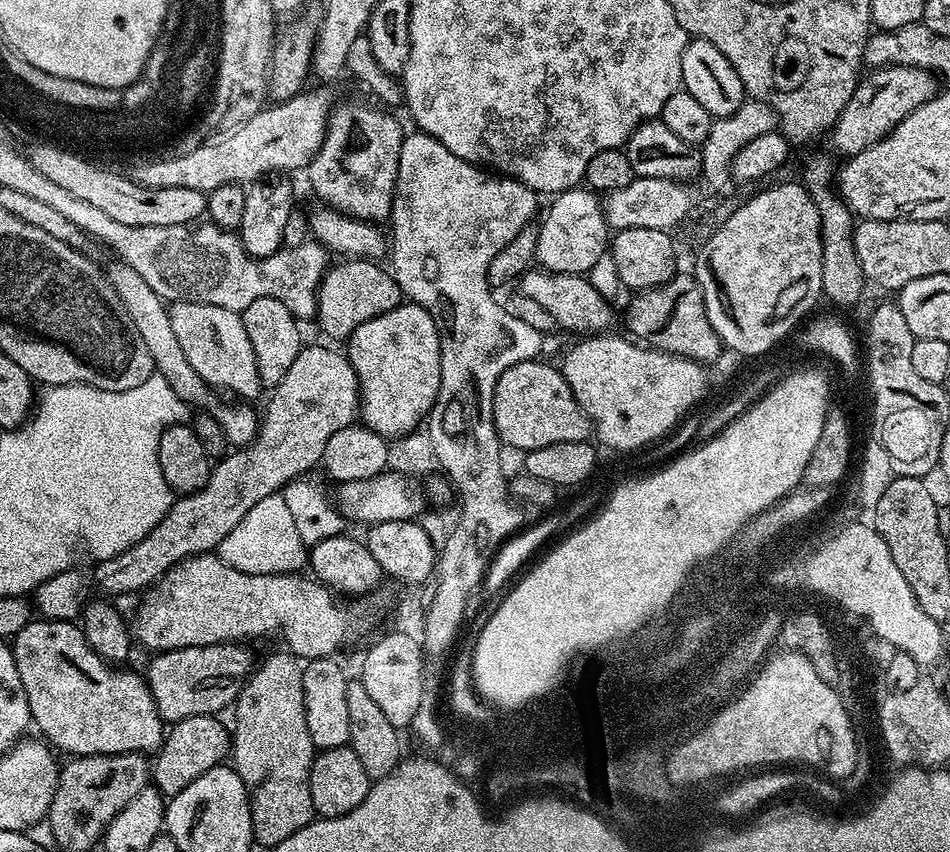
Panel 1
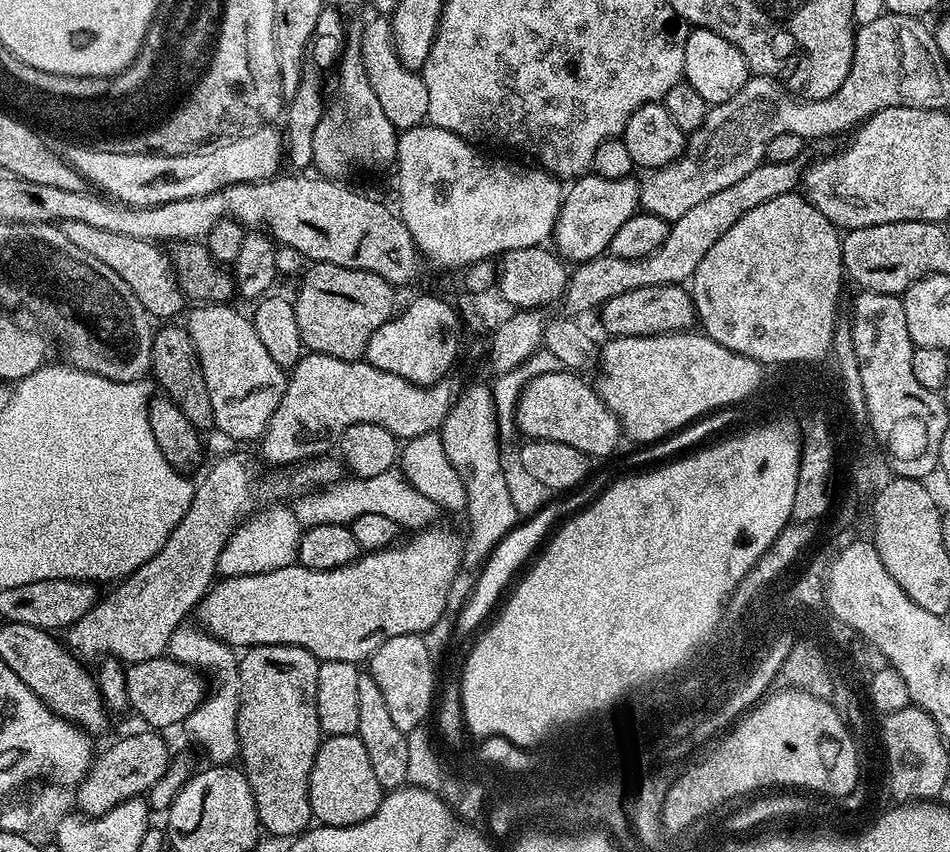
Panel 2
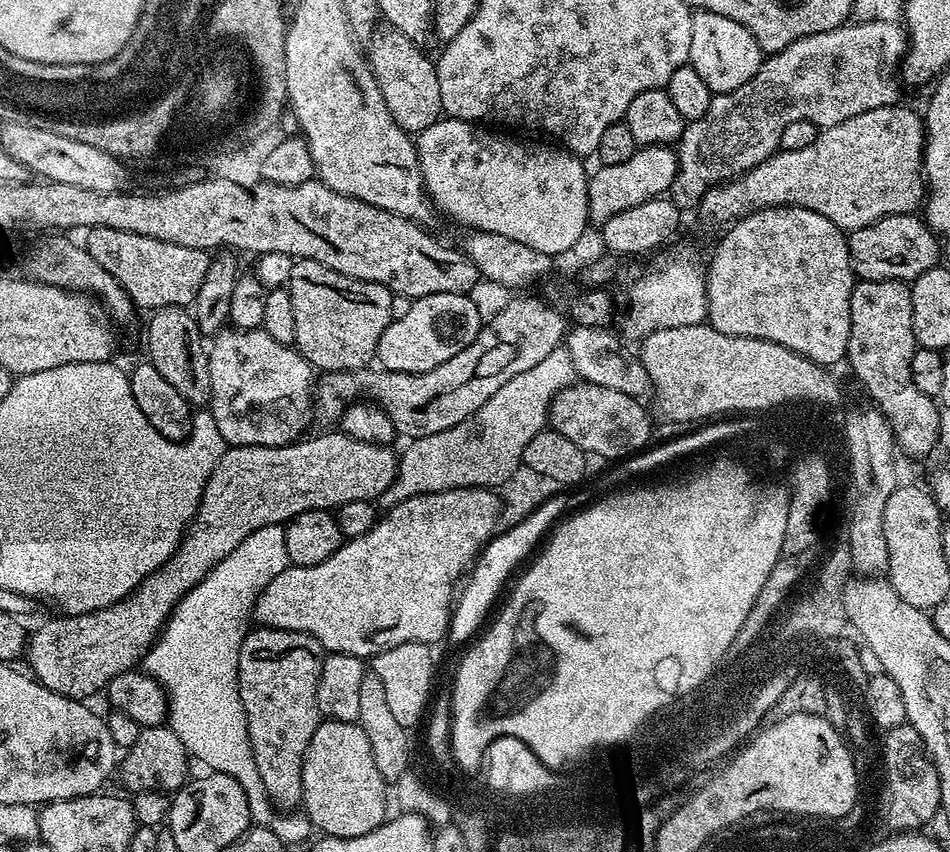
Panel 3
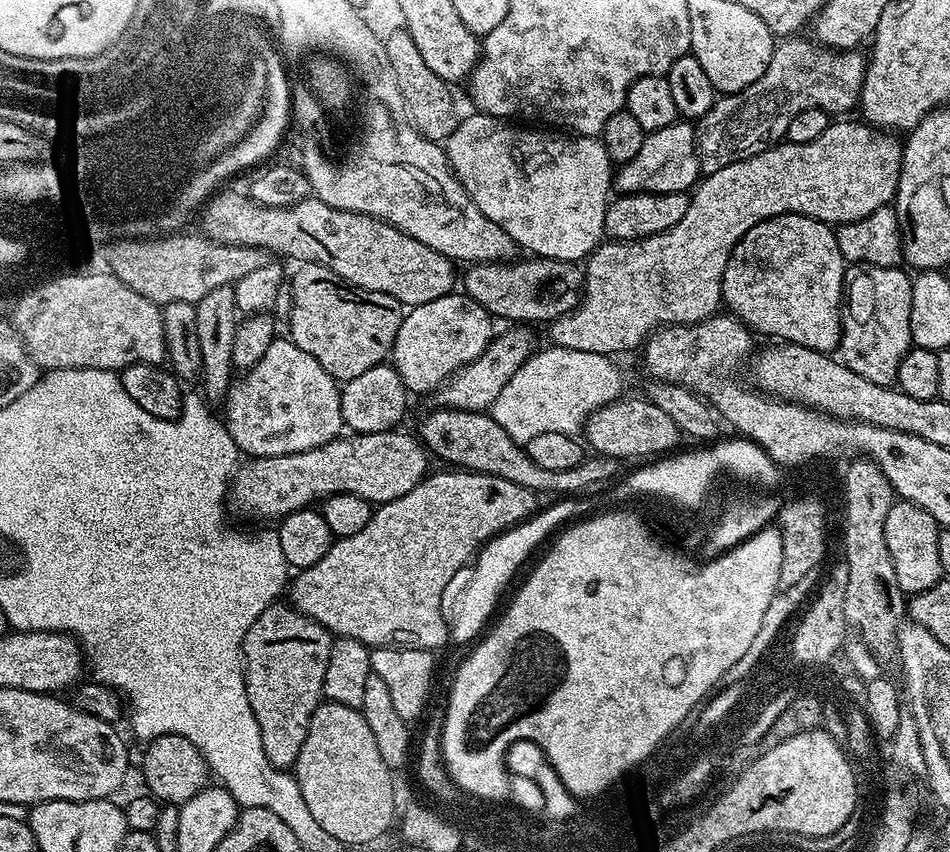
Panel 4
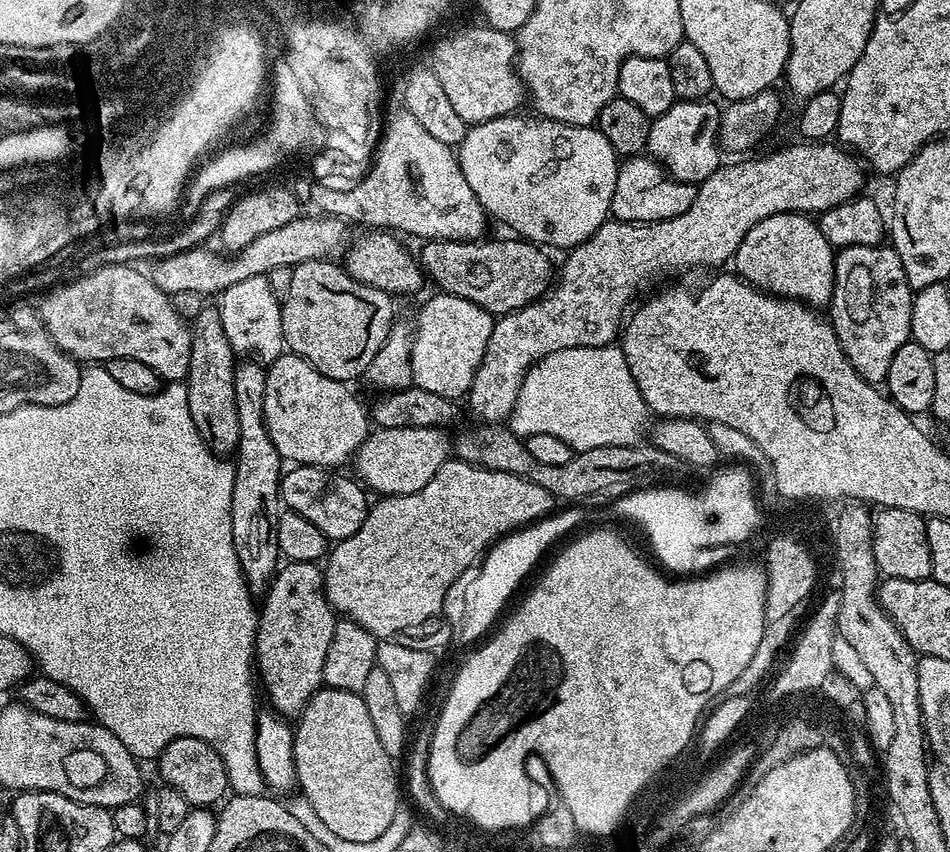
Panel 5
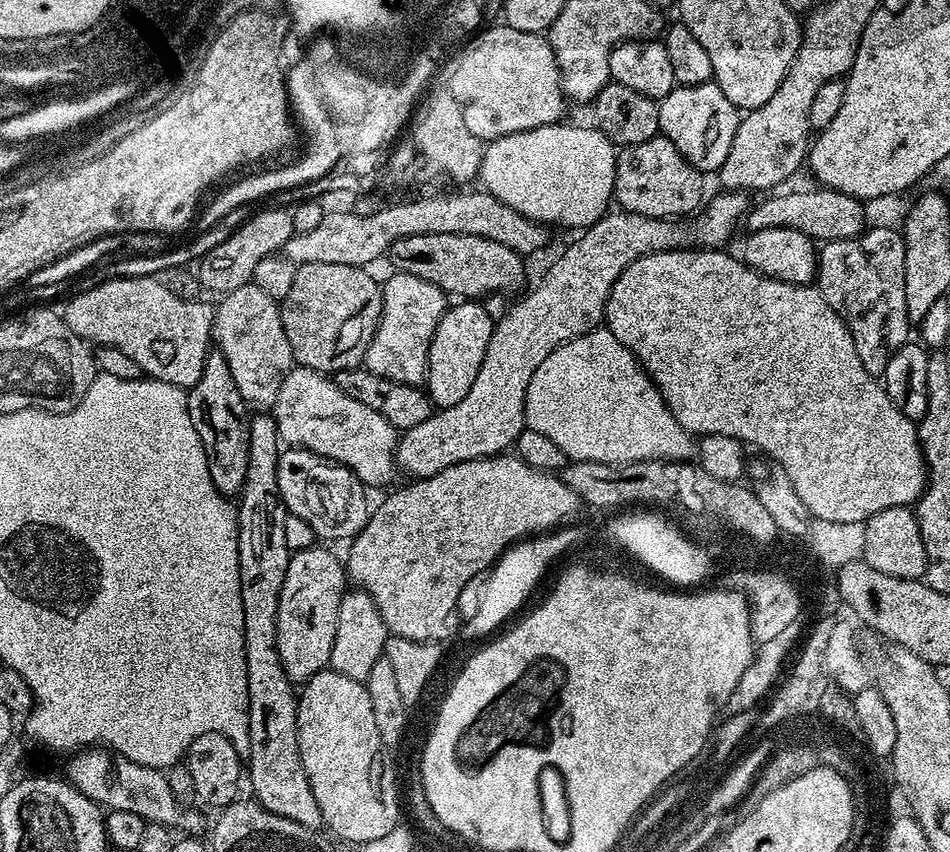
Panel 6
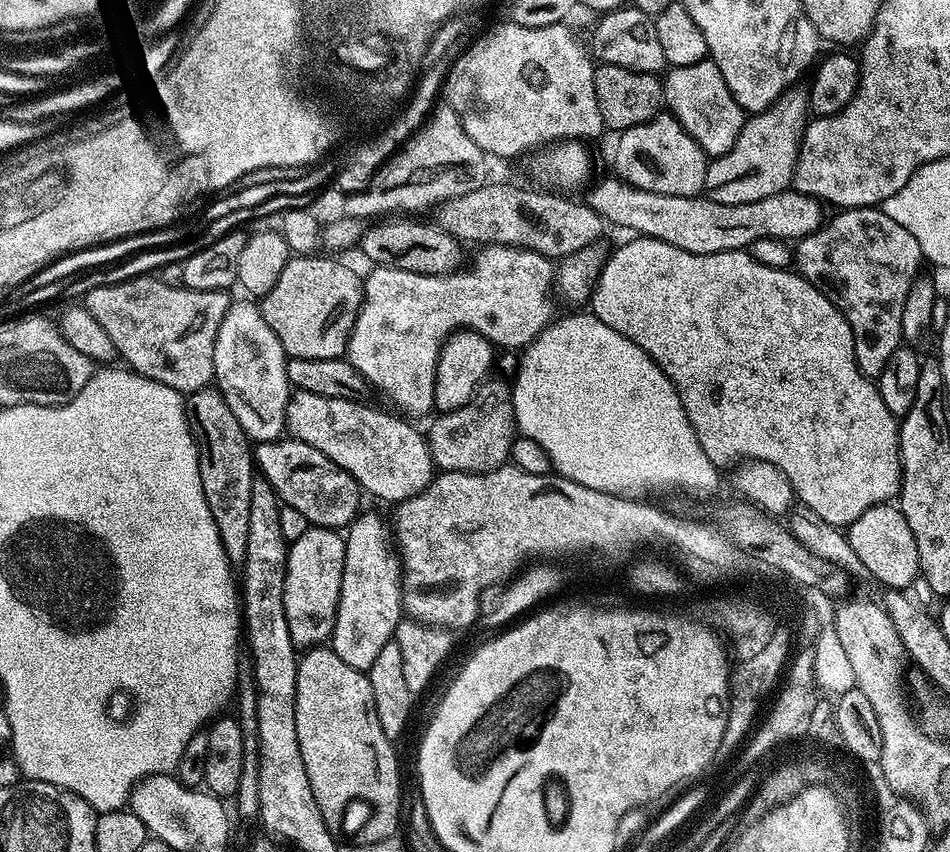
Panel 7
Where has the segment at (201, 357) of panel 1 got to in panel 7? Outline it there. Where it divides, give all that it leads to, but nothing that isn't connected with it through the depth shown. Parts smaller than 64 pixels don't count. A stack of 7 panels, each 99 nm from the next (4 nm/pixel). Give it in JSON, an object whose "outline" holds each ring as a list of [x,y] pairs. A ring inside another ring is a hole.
{"outline":[[[296,390],[291,393],[286,406],[285,422],[286,432],[293,440],[306,442],[306,446],[314,446],[314,450],[322,450],[330,462],[342,466],[353,478],[360,483],[361,489],[380,500],[389,500],[392,506],[401,500],[414,498],[426,486],[432,483],[434,465],[432,456],[428,453],[428,442],[423,431],[415,428],[415,423],[401,418],[399,415],[391,416],[380,408],[371,408],[360,400],[343,400],[342,398],[326,398],[322,394],[312,394]]]}

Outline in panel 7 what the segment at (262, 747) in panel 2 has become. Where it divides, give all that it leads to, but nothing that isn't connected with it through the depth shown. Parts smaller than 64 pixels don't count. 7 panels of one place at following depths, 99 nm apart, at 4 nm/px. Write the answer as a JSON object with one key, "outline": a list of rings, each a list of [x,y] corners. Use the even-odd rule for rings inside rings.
{"outline":[[[310,526],[302,538],[289,543],[284,609],[286,626],[290,626],[290,638],[297,649],[307,650],[323,645],[331,637],[338,602],[344,595],[342,570],[345,558],[344,536],[334,528]]]}

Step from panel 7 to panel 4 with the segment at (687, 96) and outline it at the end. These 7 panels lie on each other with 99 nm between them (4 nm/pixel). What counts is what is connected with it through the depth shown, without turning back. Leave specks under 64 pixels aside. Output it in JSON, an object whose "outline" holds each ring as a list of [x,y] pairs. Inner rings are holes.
{"outline":[[[677,122],[662,130],[647,133],[642,147],[630,162],[619,165],[614,172],[617,193],[626,192],[688,192],[701,179],[700,159],[696,153],[696,130],[691,123]]]}

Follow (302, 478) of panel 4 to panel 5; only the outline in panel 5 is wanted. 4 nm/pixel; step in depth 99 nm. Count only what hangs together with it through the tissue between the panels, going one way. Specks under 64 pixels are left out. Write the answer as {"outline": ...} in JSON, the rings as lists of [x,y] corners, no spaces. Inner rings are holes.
{"outline":[[[376,428],[369,431],[354,457],[355,475],[365,489],[380,492],[376,494],[381,497],[414,494],[414,490],[422,490],[450,458],[454,444],[448,434],[442,428]]]}

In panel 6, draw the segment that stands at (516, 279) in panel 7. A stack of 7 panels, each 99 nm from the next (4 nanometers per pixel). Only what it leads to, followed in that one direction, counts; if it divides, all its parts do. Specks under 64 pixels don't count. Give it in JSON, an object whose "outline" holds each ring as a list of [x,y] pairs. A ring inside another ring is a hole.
{"outline":[[[399,270],[391,274],[393,276],[383,281],[380,290],[382,314],[364,355],[363,367],[369,368],[374,374],[382,374],[382,378],[420,386],[428,378],[428,347],[444,313],[446,294],[422,278],[414,278],[414,274]]]}

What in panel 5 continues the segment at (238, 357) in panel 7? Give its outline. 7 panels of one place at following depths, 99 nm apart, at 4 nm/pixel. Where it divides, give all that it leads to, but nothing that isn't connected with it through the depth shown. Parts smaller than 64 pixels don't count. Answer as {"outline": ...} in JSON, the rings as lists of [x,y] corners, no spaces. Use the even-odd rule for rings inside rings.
{"outline":[[[254,275],[246,278],[245,281],[228,287],[221,293],[219,300],[222,326],[234,352],[256,357],[264,364],[272,363],[283,355],[286,345],[282,334],[281,301],[278,301],[270,289],[267,276]]]}

